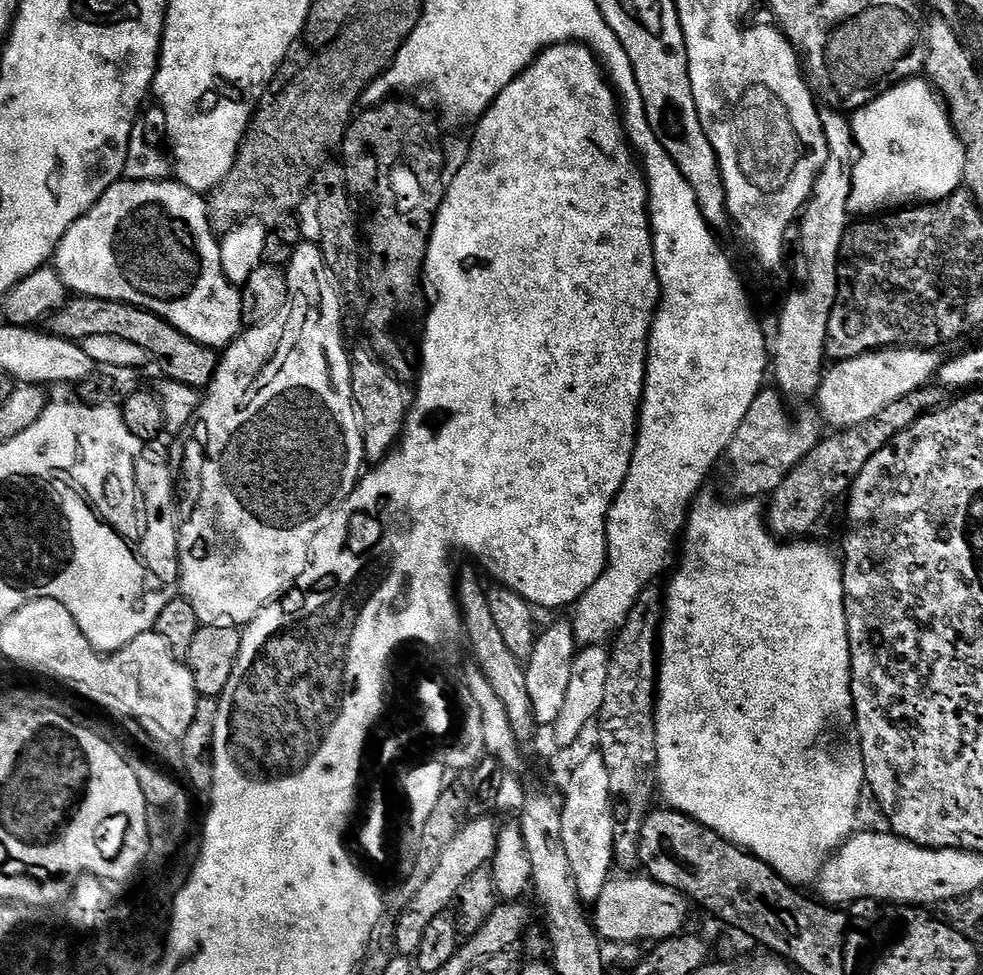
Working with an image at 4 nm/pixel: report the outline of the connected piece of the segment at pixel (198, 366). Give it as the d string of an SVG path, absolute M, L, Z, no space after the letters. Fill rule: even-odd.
M76 296L69 299L63 307L47 317L46 328L47 331L58 338L77 342L83 342L86 338L94 338L94 334L107 334L109 338L122 338L125 342L134 342L137 346L142 346L142 350L146 350L154 364L157 364L164 371L163 375L167 379L182 382L197 390L207 389L216 377L216 368L220 364L221 353L217 349L207 348L202 342L194 342L194 338L182 334L182 330L178 330L173 324L166 322L150 310L117 300L95 300L93 296Z

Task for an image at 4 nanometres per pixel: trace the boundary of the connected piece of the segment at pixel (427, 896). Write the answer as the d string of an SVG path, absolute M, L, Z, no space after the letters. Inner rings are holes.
M491 815L469 819L463 828L458 830L458 834L454 834L450 846L446 846L442 858L438 858L438 866L434 870L434 874L430 874L430 878L426 878L422 890L411 893L408 905L396 916L396 950L399 955L405 958L415 957L418 946L422 946L422 934L426 934L426 926L430 926L433 918L438 918L438 914L449 911L456 903L456 895L462 886L462 882L466 882L466 878L470 878L470 874L474 874L474 870L491 865L493 857L496 855L496 844L499 842L501 825L496 825L495 819Z

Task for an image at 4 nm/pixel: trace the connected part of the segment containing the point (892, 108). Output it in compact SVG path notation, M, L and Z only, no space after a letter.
M924 78L897 82L888 92L855 109L850 123L858 155L853 166L849 213L868 218L913 202L952 196L964 183L964 148L945 107Z

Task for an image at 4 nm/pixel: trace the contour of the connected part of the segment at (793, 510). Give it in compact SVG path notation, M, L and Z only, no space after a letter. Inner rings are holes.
M930 390L911 393L907 396L907 399L901 400L896 405L887 406L886 410L883 410L882 414L878 414L877 417L869 418L866 422L859 422L858 425L849 428L833 431L830 434L833 436L825 435L799 466L777 486L775 492L771 493L772 505L770 503L767 505L766 519L773 533L780 538L807 537L809 535L808 531L827 514L828 507L835 500L843 501L851 492L852 483L856 481L858 474L862 474L862 466L866 466L866 462L870 462L870 458L874 458L874 454L878 454L878 450L886 447L899 432L903 432L913 419L914 414L930 412L941 407L942 400L940 400L939 394L928 391Z

